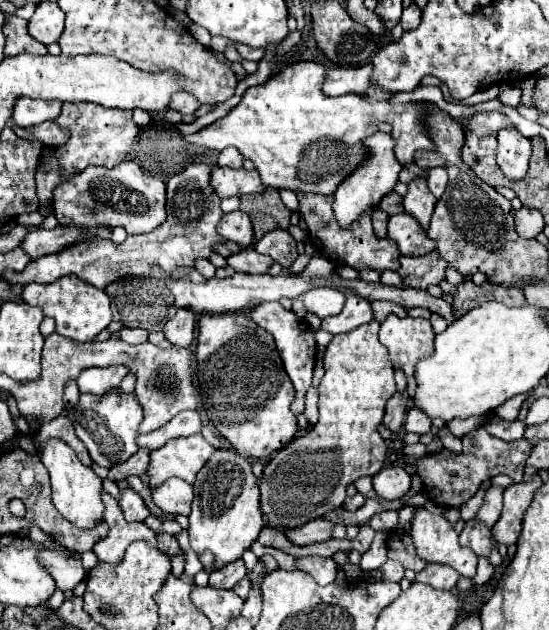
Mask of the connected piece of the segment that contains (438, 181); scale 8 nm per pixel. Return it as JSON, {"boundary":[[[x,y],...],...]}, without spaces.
{"boundary":[[[435,167],[427,173],[427,185],[429,191],[439,199],[447,187],[447,171],[443,171],[443,167]]]}

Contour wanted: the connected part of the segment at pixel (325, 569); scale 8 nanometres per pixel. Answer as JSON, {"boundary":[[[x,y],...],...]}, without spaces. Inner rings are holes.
{"boundary":[[[303,557],[297,559],[297,569],[307,571],[319,585],[333,583],[337,577],[337,563],[333,557]]]}

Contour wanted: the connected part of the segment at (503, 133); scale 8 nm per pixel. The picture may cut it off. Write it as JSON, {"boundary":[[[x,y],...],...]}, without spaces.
{"boundary":[[[505,127],[497,133],[497,165],[509,181],[525,177],[531,157],[531,139],[523,137],[515,127]]]}

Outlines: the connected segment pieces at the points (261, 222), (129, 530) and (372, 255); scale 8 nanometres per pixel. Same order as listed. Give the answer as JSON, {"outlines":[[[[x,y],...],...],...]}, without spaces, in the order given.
{"outlines":[[[[265,189],[257,195],[243,195],[241,209],[249,213],[253,221],[255,241],[271,229],[287,229],[291,211],[283,205],[277,189]]],[[[107,491],[101,493],[101,499],[103,499],[103,505],[105,505],[103,517],[105,517],[107,525],[109,525],[109,535],[107,535],[107,539],[103,539],[101,543],[97,543],[93,547],[93,553],[97,557],[101,557],[107,563],[119,563],[123,559],[123,555],[125,555],[125,549],[133,541],[145,539],[147,543],[157,545],[155,533],[147,525],[125,521],[117,501]]],[[[297,193],[299,197],[299,213],[307,223],[307,233],[309,233],[309,241],[313,243],[313,247],[317,249],[319,255],[327,257],[333,263],[339,265],[349,265],[357,271],[363,269],[373,269],[373,271],[397,271],[399,269],[399,251],[397,245],[391,239],[377,239],[373,235],[373,227],[371,227],[371,211],[363,213],[359,217],[359,221],[355,221],[349,229],[339,229],[337,227],[337,219],[333,215],[331,203],[333,203],[333,195],[317,195],[317,193]]]]}

